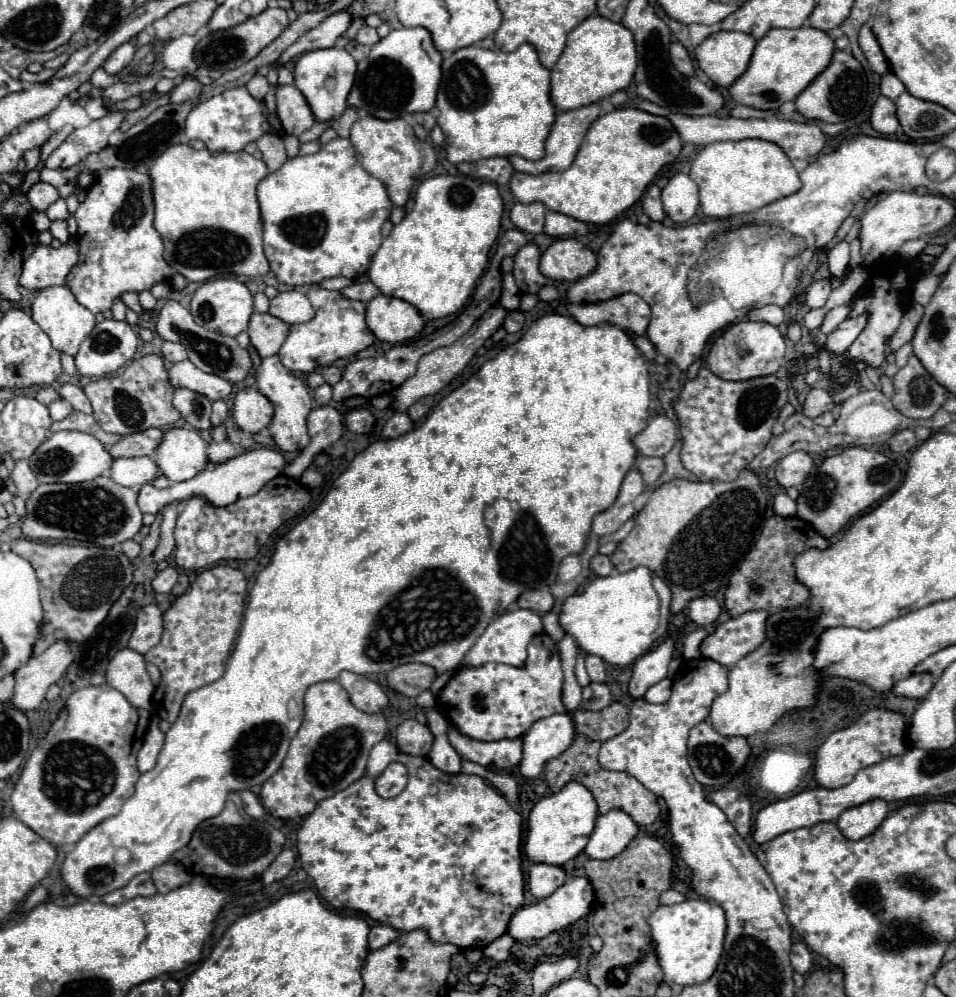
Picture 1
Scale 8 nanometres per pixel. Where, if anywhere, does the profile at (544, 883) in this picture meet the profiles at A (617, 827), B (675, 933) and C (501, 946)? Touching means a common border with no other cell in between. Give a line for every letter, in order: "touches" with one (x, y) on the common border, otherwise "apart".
A: apart
B: apart
C: apart

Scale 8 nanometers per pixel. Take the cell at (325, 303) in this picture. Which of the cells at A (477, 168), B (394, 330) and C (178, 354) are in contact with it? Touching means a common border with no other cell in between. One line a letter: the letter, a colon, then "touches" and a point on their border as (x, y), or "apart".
A: apart
B: touches (367, 324)
C: apart

